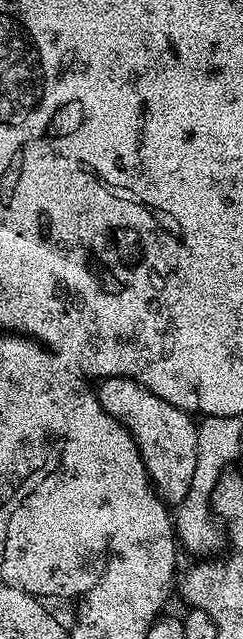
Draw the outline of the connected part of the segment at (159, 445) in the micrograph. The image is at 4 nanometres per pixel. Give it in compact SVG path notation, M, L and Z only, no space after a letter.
M110 376L108 380L99 380L97 395L103 409L126 426L137 442L145 470L157 495L168 505L180 505L185 494L189 493L197 467L198 430L192 413L165 402L165 398L157 398L157 394L145 390L145 386L129 378Z

